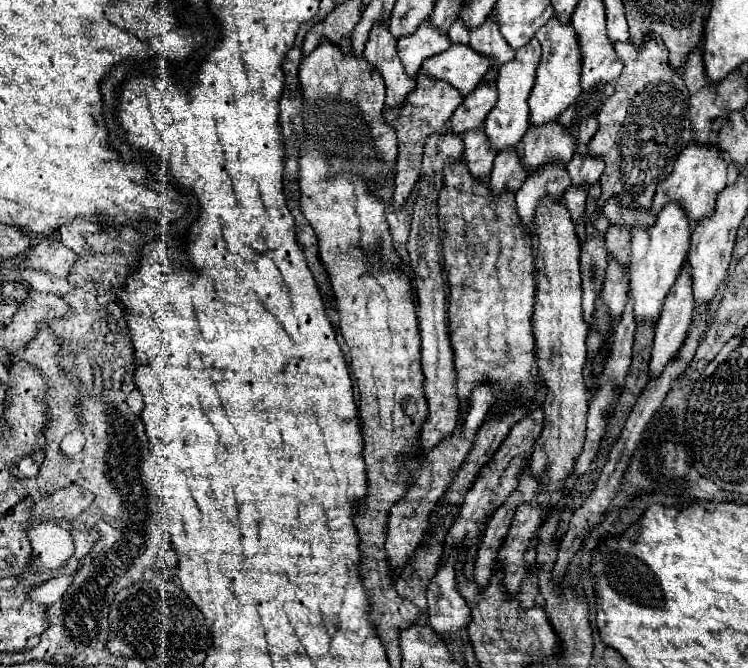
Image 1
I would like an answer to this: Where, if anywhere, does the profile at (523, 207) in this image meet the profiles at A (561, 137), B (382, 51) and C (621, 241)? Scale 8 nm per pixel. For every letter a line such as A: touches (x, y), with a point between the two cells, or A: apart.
A: touches (545, 164)
B: apart
C: apart

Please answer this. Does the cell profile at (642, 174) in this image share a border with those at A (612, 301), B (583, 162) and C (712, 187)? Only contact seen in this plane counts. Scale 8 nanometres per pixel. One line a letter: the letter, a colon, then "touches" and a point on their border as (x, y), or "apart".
A: apart
B: touches (602, 161)
C: touches (669, 173)

